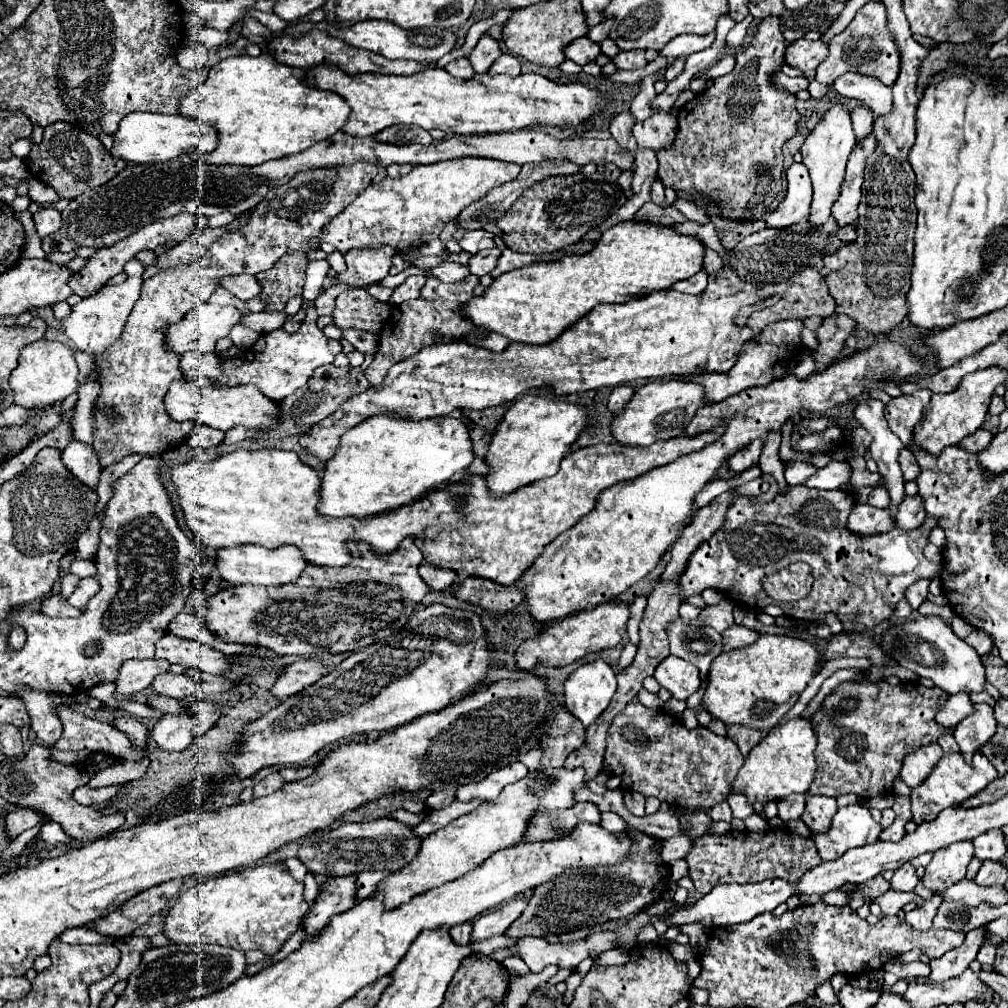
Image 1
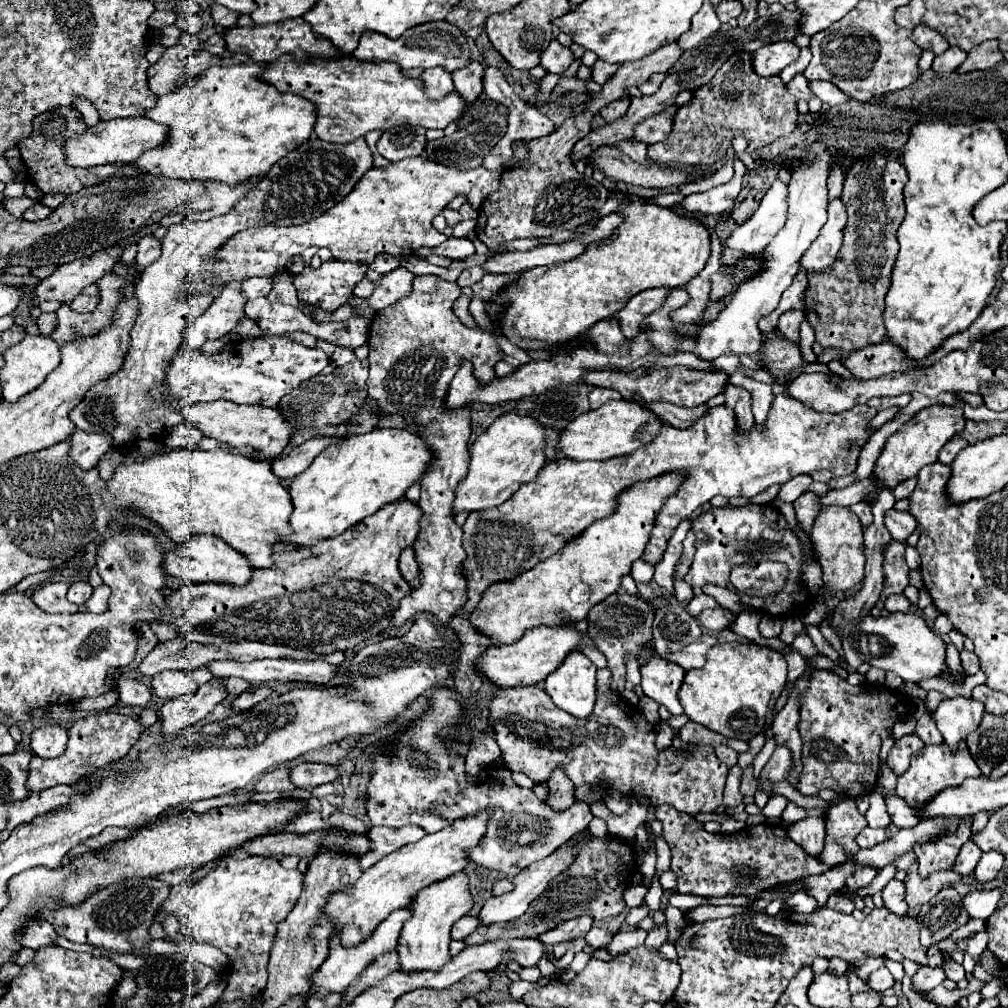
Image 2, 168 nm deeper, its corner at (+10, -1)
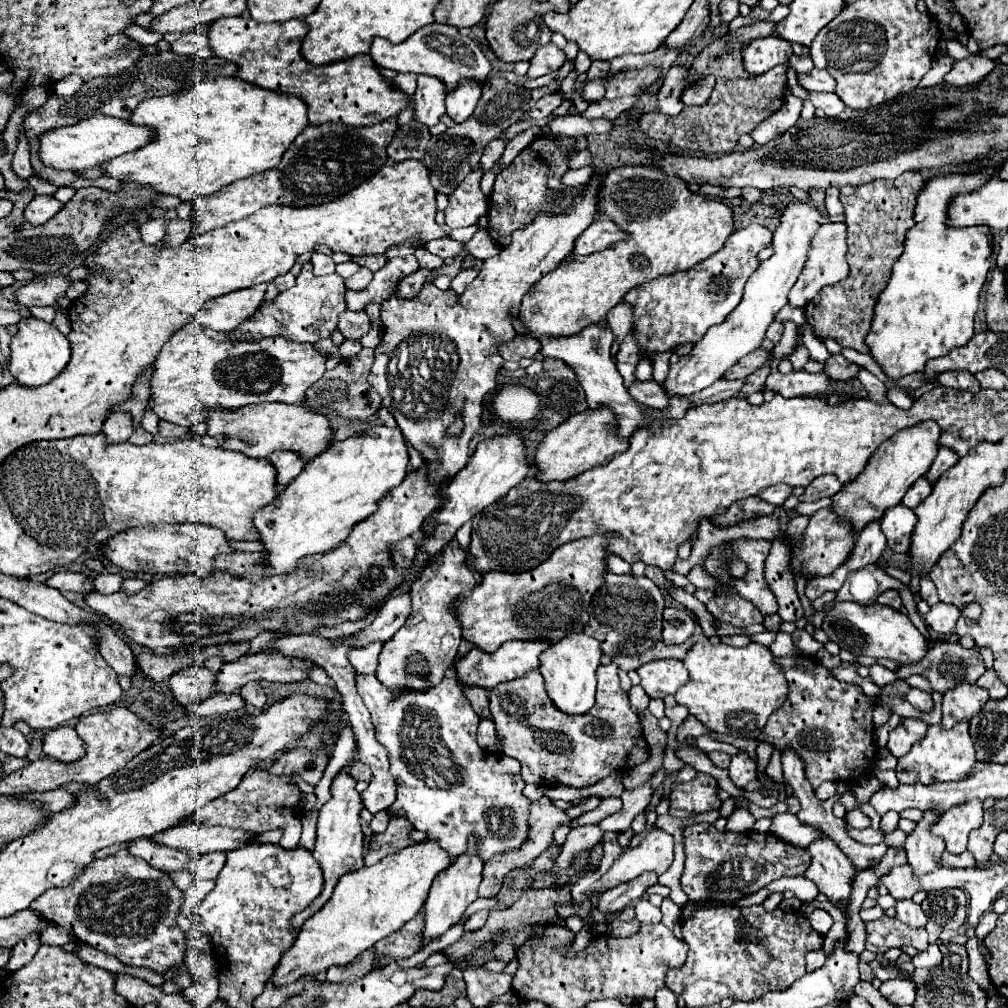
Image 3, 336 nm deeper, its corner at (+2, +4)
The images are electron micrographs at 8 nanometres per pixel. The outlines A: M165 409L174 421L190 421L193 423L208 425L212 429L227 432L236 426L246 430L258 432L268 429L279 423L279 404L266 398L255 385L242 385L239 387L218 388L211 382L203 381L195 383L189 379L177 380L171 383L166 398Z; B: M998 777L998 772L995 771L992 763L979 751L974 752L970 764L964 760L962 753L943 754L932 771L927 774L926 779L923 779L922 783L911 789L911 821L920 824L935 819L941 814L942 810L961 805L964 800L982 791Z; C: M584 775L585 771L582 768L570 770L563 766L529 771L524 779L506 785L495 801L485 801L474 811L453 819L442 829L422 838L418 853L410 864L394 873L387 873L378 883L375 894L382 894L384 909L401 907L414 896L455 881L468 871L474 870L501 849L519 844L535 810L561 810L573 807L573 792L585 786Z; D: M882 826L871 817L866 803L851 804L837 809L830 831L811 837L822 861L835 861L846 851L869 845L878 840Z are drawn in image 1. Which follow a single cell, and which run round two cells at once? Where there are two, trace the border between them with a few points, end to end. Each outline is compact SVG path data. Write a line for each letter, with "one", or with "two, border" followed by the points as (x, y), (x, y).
A: one
B: one
C: one
D: one

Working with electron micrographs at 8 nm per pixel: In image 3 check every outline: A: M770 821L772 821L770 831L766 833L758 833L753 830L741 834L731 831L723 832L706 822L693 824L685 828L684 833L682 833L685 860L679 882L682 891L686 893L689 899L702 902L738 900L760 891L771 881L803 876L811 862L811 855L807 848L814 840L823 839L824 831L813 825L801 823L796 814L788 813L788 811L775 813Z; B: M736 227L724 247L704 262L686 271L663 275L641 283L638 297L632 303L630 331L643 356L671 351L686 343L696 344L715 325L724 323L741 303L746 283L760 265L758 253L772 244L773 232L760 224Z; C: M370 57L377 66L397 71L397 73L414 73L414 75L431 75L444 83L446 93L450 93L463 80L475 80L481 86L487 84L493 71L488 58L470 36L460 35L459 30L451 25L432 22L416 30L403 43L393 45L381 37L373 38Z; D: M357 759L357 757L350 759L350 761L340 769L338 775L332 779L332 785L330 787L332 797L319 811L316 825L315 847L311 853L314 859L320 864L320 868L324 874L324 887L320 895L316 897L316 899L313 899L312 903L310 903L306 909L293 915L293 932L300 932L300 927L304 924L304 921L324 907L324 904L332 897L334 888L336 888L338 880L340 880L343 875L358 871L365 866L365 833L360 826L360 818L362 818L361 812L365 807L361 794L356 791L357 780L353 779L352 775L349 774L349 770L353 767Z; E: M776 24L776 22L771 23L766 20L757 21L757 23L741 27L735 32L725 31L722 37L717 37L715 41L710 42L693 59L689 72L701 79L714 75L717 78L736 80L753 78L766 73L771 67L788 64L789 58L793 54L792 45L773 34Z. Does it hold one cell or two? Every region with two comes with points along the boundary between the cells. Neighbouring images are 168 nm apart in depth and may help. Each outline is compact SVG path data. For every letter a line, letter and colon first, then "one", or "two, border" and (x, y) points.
A: two, border (769, 832), (786, 842), (806, 849)
B: one
C: one
D: one
E: two, border (772, 34), (752, 40), (741, 51), (743, 68), (748, 73), (755, 75)

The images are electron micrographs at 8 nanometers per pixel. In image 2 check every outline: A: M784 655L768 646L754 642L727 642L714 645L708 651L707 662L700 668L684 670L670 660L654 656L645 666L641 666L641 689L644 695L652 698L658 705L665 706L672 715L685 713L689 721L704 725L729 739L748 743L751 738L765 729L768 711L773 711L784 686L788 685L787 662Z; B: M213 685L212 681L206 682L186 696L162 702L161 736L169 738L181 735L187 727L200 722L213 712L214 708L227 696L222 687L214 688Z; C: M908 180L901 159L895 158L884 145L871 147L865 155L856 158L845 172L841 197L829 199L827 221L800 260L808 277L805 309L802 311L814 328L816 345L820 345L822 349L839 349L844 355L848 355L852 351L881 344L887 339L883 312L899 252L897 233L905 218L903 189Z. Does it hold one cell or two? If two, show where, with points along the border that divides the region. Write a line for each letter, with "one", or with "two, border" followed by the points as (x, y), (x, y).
A: two, border (686, 671), (677, 691), (677, 698), (684, 712)
B: one
C: two, border (841, 197), (847, 218), (842, 228), (841, 245), (835, 259), (830, 267), (807, 273)

